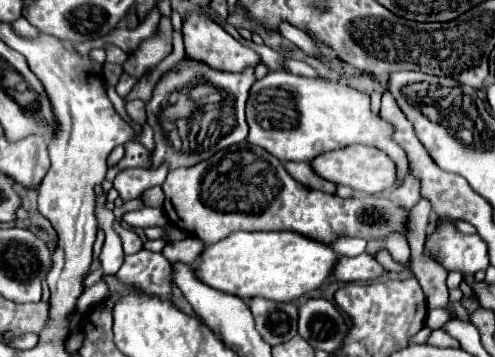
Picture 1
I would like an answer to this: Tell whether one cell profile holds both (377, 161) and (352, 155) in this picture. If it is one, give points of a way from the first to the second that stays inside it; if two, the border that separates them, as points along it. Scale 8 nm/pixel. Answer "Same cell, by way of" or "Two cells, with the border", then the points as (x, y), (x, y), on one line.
Same cell, by way of (365, 157)

